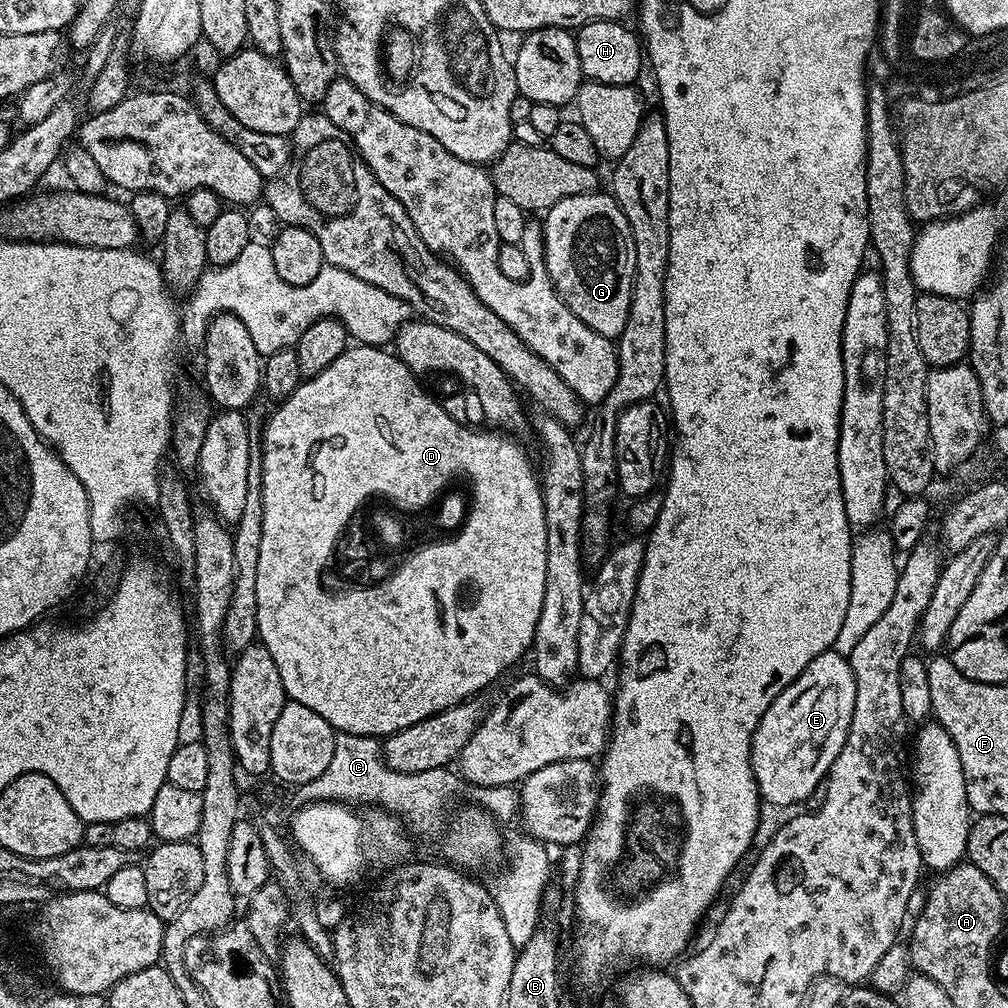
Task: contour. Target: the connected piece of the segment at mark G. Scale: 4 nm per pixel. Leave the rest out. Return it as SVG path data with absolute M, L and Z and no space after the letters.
M604 190L574 194L574 198L562 198L548 209L542 220L544 229L544 257L548 277L566 306L590 330L609 338L618 338L626 326L630 314L630 298L634 282L634 242L630 222L611 194Z

